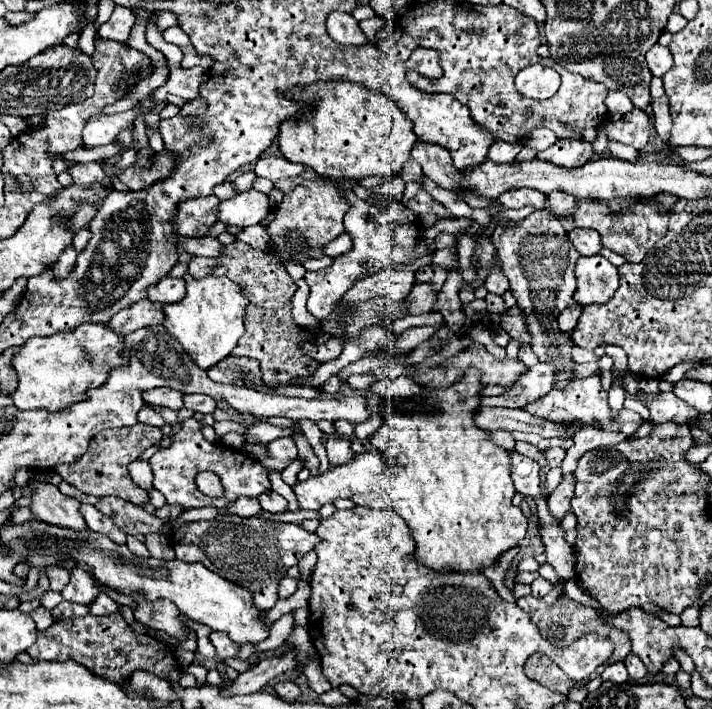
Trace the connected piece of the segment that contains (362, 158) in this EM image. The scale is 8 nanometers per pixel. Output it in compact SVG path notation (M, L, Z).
M315 82L315 86L295 88L287 94L293 100L313 102L311 114L289 118L279 126L279 148L285 158L291 162L301 162L307 168L313 168L321 176L329 178L349 178L349 180L363 180L367 176L387 176L393 178L399 174L401 166L411 156L411 148L417 142L417 136L413 132L413 122L401 112L397 102L391 102L389 96L369 90L357 82Z

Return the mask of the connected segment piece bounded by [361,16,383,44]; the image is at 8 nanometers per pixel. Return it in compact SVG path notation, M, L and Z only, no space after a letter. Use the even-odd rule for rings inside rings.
M373 16L373 18L361 22L361 30L365 32L365 36L367 36L367 40L369 40L371 44L375 44L375 34L377 34L377 30L379 30L381 26L383 26L383 20L381 20L379 16Z

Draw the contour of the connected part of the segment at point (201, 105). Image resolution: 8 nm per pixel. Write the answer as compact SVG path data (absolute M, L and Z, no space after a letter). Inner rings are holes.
M200 96L187 102L182 108L179 108L182 116L202 117L207 110L207 102Z

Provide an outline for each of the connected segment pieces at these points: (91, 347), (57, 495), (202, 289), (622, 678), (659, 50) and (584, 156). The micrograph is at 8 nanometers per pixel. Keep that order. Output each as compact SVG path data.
M81 324L73 332L61 332L47 338L31 338L13 354L19 386L13 392L13 402L19 410L47 408L49 412L63 410L87 396L87 390L105 384L113 368L127 366L129 354L123 338L107 324Z
M35 484L31 496L31 510L37 520L47 522L59 528L71 530L87 530L87 524L79 512L79 502L75 498L67 498L53 484Z
M185 276L187 294L181 302L165 304L165 328L177 342L187 350L187 354L195 360L195 364L203 370L215 366L221 358L229 356L237 346L237 340L243 336L243 314L247 306L247 298L241 292L241 286L231 282L227 276L209 276L209 278L193 278Z
M617 662L617 664L611 664L603 670L601 674L603 680L609 680L609 682L615 682L615 684L623 684L629 680L629 674L627 674L627 668L623 662Z
M655 44L647 54L645 54L645 62L651 70L653 76L665 76L665 72L673 66L673 58L671 58L671 52L659 44Z
M567 138L567 140L557 140L547 150L537 152L537 156L541 160L553 162L563 168L577 168L593 158L593 146L591 146L591 142L585 142L585 140L575 140L575 138L569 140Z

